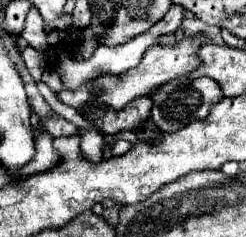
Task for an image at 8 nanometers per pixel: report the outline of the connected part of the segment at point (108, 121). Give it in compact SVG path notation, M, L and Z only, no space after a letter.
M150 97L136 99L136 103L130 103L128 107L124 107L124 111L110 111L108 115L104 115L104 119L100 119L100 123L92 125L108 135L114 135L118 131L136 131L138 125L150 117L150 109L152 109Z

